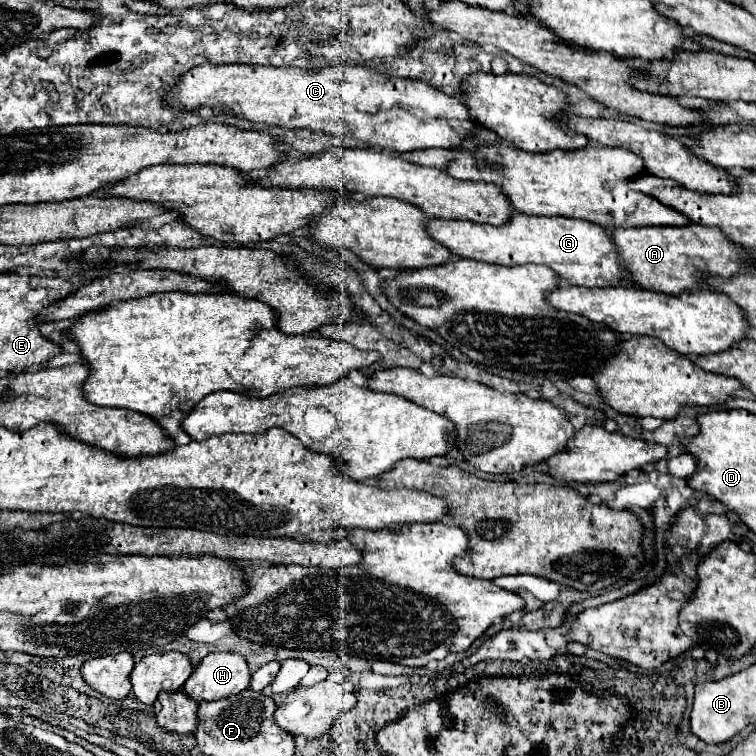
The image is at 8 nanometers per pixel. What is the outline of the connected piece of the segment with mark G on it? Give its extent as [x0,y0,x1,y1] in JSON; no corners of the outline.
[426,212,628,288]

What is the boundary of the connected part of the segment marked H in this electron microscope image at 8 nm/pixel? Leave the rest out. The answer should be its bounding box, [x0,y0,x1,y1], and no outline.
[184,652,250,702]

